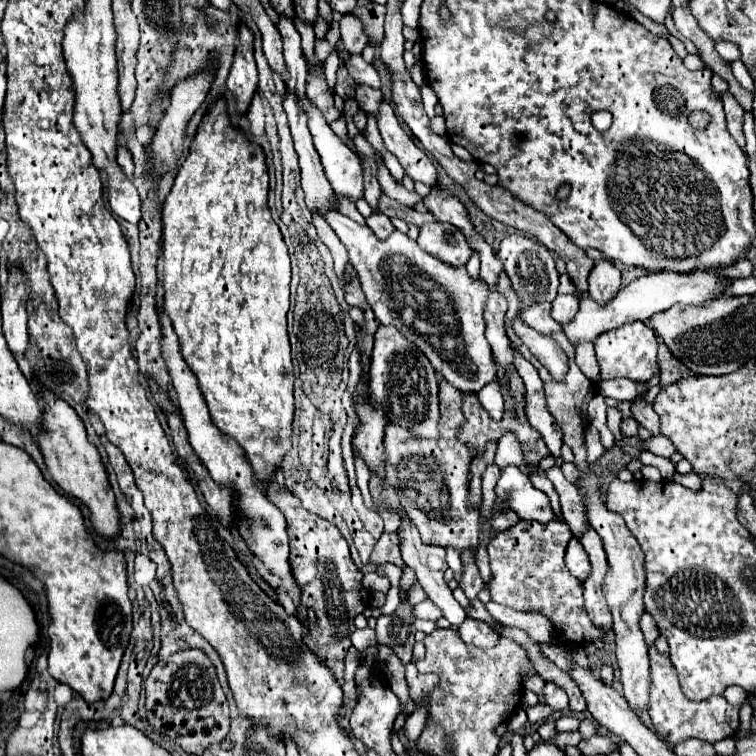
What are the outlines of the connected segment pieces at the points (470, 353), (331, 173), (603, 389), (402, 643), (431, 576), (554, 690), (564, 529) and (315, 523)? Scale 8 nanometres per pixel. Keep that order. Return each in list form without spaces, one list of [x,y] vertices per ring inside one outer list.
[[[333,209],[329,213],[325,213],[325,221],[337,233],[341,243],[347,247],[349,261],[357,269],[367,303],[373,309],[373,313],[381,325],[393,325],[407,341],[411,341],[417,349],[421,349],[425,353],[425,357],[431,361],[431,365],[443,379],[447,379],[455,389],[459,389],[463,393],[477,393],[485,385],[489,385],[497,379],[497,367],[493,361],[493,353],[485,339],[483,307],[487,303],[487,283],[481,277],[473,279],[467,273],[465,265],[453,267],[453,265],[429,255],[427,251],[423,251],[417,245],[415,239],[411,239],[409,235],[405,235],[401,231],[393,231],[385,241],[381,241],[375,237],[375,233],[367,225],[359,225],[353,219],[349,219]]]
[[[305,97],[301,99],[301,105],[305,107],[307,111],[307,117],[309,117],[309,131],[313,135],[313,143],[315,143],[315,149],[321,157],[321,165],[325,169],[325,175],[333,187],[333,191],[349,201],[357,201],[363,197],[363,167],[361,167],[361,161],[359,157],[331,131],[331,127],[327,125],[327,121],[323,119],[321,111],[317,111]]]
[[[611,379],[611,381],[599,381],[597,383],[597,393],[603,397],[613,397],[617,401],[633,401],[637,397],[637,391],[647,391],[655,387],[659,379],[649,379],[645,383],[641,381],[631,381],[631,379]]]
[[[399,613],[381,615],[377,619],[377,645],[387,645],[395,651],[403,665],[411,663],[411,649],[415,643],[415,629]]]
[[[407,519],[407,521],[405,521],[405,525],[403,525],[401,557],[403,557],[405,565],[407,565],[407,567],[411,567],[411,569],[415,571],[417,581],[419,581],[419,583],[421,583],[421,587],[425,589],[427,597],[429,597],[429,599],[431,599],[437,607],[441,607],[441,611],[443,611],[445,619],[447,619],[453,627],[459,627],[459,625],[465,621],[465,617],[467,617],[467,615],[465,615],[463,607],[455,601],[455,597],[453,597],[451,589],[447,587],[447,583],[443,581],[443,573],[445,573],[445,569],[447,569],[447,563],[445,563],[445,551],[443,551],[443,549],[433,549],[433,547],[429,547],[429,545],[425,545],[425,543],[421,541],[421,537],[419,537],[417,529],[413,529],[413,525],[409,525],[409,519]]]
[[[547,683],[545,689],[543,689],[543,693],[545,693],[545,701],[547,701],[549,707],[553,707],[553,709],[557,709],[557,711],[567,709],[567,705],[569,705],[569,701],[567,701],[567,693],[565,693],[559,685],[555,685],[555,683]]]
[[[553,519],[545,525],[537,521],[517,521],[511,529],[497,533],[487,547],[491,565],[491,581],[487,587],[491,601],[507,605],[515,611],[541,609],[553,627],[559,629],[559,633],[575,643],[585,643],[603,637],[601,631],[591,625],[591,619],[585,611],[583,583],[577,581],[565,567],[563,557],[571,537],[573,535],[569,533],[569,527],[559,519]]]
[[[277,481],[267,483],[265,495],[281,509],[287,519],[291,543],[289,563],[293,565],[293,575],[303,589],[301,603],[305,603],[305,607],[313,605],[313,609],[317,609],[317,629],[309,629],[309,625],[305,627],[305,633],[309,637],[309,649],[331,665],[341,663],[347,649],[351,647],[349,635],[355,631],[353,619],[363,613],[371,601],[371,593],[361,583],[363,573],[351,561],[347,541],[341,537],[335,525],[303,509],[303,505],[287,489],[281,489]]]

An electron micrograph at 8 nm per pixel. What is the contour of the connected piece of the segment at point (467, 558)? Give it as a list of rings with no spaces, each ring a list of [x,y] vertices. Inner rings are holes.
[[[469,551],[462,553],[461,561],[463,563],[463,572],[459,586],[469,599],[477,599],[477,595],[481,593],[485,583],[483,583],[481,575],[479,575],[473,553],[469,553]]]

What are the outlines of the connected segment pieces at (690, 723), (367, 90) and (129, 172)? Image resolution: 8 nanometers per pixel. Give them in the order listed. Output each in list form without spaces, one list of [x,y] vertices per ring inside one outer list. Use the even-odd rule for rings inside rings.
[[[649,645],[649,659],[651,659],[651,673],[653,673],[653,685],[651,685],[651,701],[649,701],[649,715],[653,721],[653,727],[657,735],[669,743],[677,745],[685,739],[697,737],[709,743],[733,737],[739,729],[739,705],[727,703],[723,695],[719,697],[709,697],[701,703],[689,701],[679,687],[677,681],[677,671],[671,665],[671,659],[667,655],[661,655],[655,645]]]
[[[358,85],[355,91],[355,99],[360,109],[376,114],[382,100],[382,91],[381,89],[375,89],[368,85]],[[375,94],[380,94],[380,96]]]
[[[119,147],[117,149],[117,163],[124,171],[129,180],[133,180],[134,176],[134,163],[130,151],[126,147]]]

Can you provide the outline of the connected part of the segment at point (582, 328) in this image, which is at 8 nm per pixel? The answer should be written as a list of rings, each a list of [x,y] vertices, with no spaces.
[[[659,271],[659,273],[649,273],[643,275],[635,281],[631,281],[627,287],[623,287],[609,303],[601,305],[597,301],[593,301],[591,297],[583,295],[579,299],[579,311],[577,315],[563,325],[563,333],[567,335],[571,345],[579,345],[581,341],[595,341],[601,333],[611,331],[611,329],[619,329],[625,323],[631,321],[647,321],[653,313],[665,311],[675,303],[709,303],[711,299],[715,299],[715,295],[721,293],[723,289],[723,279],[715,277],[715,273],[691,273],[691,275],[681,275],[681,273],[669,273],[669,271]]]

